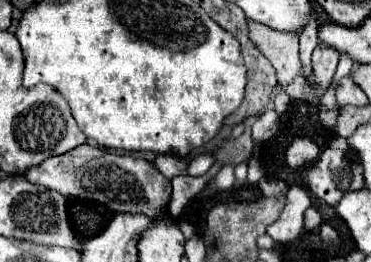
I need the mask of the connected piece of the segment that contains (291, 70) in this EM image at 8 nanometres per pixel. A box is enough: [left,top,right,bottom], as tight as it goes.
[249,21,301,87]

